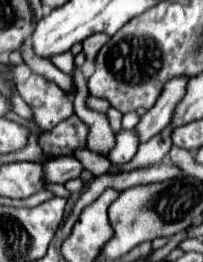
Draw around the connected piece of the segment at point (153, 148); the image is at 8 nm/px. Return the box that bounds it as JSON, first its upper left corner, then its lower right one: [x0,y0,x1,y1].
[120,126,173,172]

